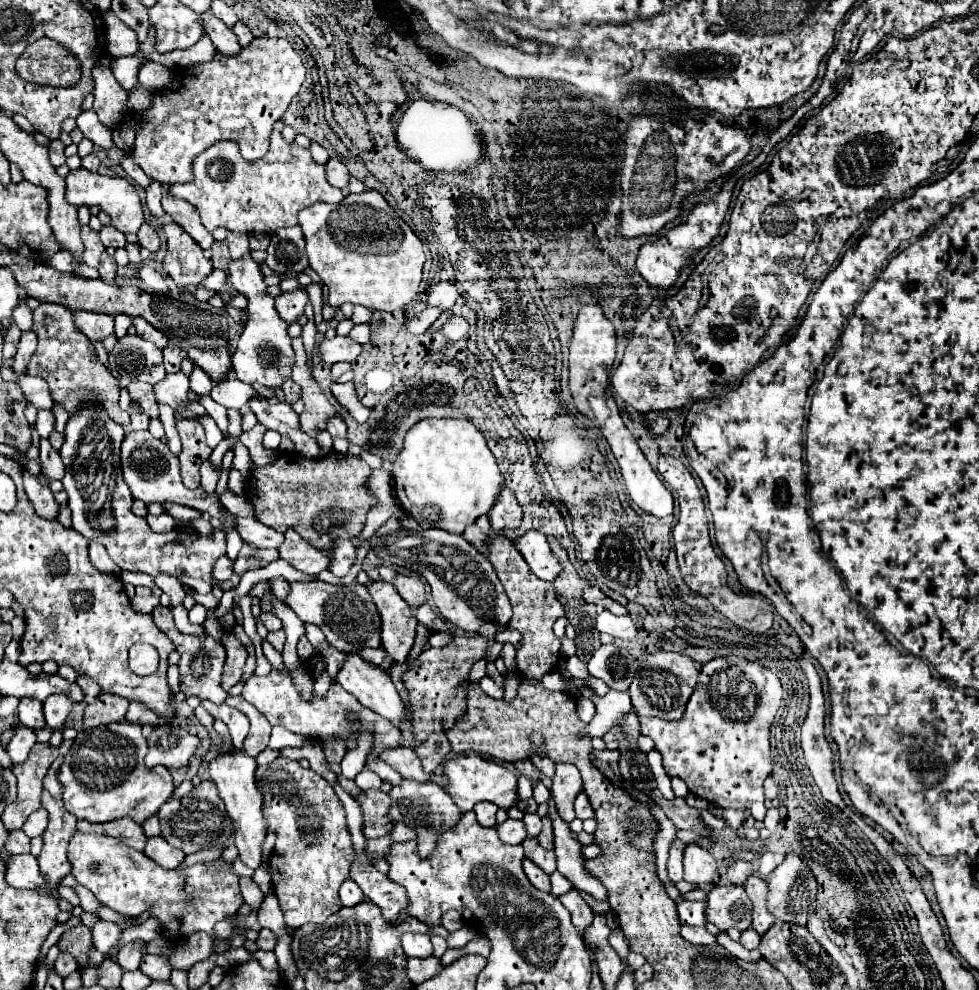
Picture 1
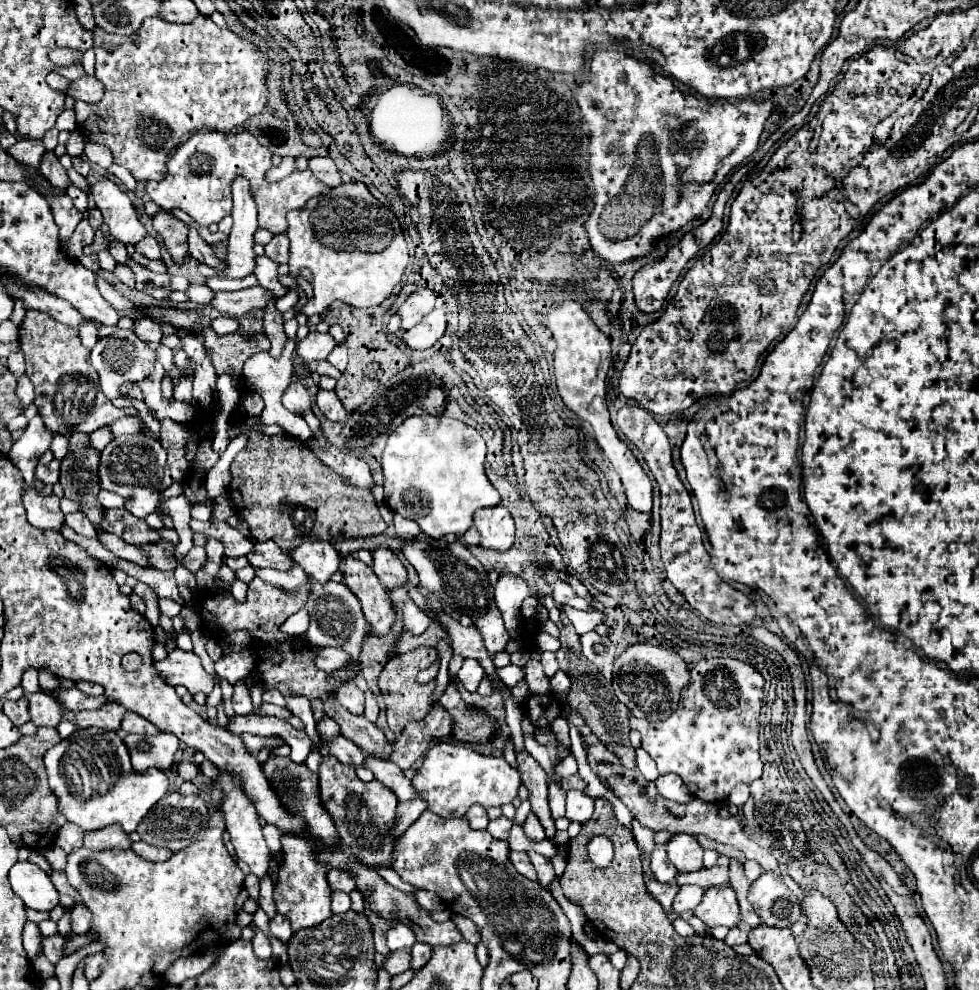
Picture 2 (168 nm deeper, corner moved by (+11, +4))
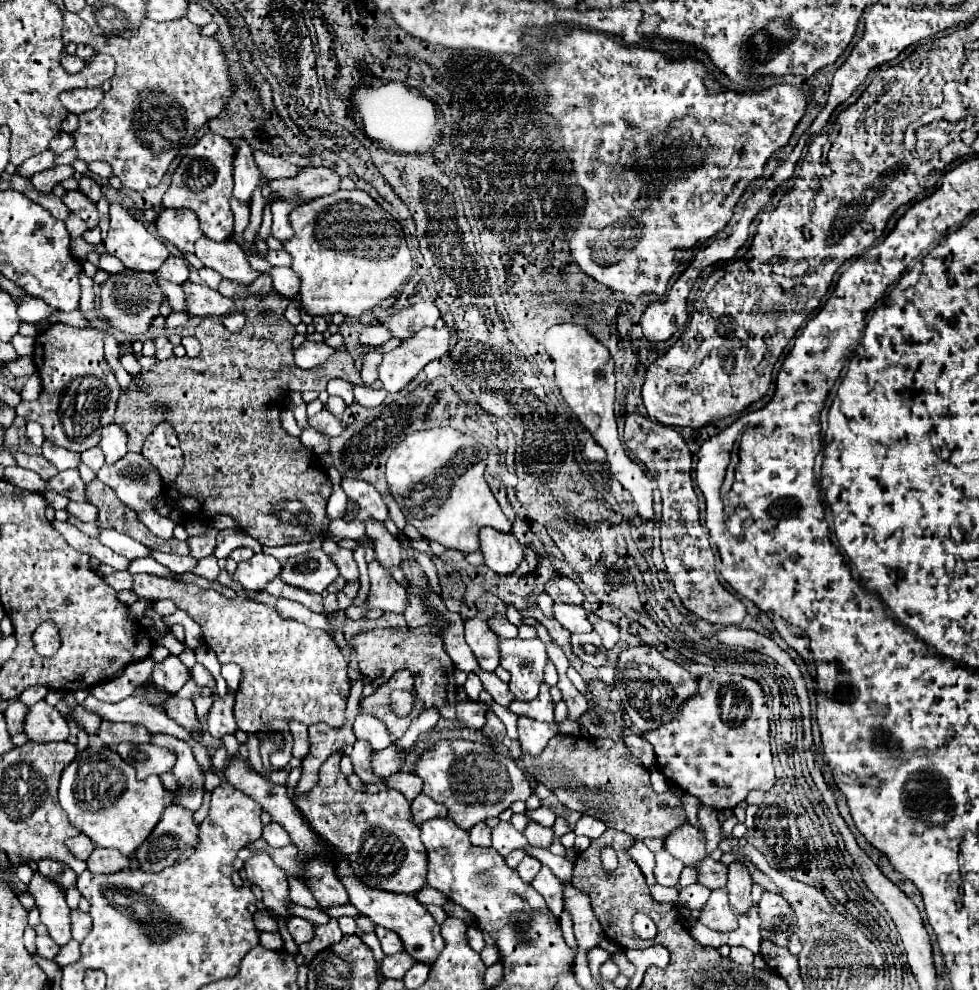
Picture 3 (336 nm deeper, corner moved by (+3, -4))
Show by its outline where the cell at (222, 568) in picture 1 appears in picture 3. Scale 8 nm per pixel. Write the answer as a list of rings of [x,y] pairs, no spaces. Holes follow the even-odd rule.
[[[151,550],[151,558],[157,560],[159,564],[167,566],[171,572],[177,572],[177,574],[185,574],[185,572],[189,572],[197,564],[197,560],[191,558],[191,556],[165,554],[165,552],[157,552],[157,550]]]

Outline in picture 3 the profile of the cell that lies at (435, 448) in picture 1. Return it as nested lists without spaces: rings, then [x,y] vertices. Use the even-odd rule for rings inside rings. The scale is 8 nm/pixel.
[[[435,428],[413,432],[405,436],[387,460],[387,486],[407,522],[425,538],[465,554],[475,552],[479,548],[481,526],[491,526],[497,532],[511,530],[511,522],[501,512],[483,478],[485,458],[487,450],[459,430]]]

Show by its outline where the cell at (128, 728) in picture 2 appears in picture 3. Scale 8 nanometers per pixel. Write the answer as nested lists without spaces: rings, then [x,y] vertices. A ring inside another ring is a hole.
[[[151,734],[151,742],[163,748],[169,748],[177,756],[177,762],[173,766],[173,776],[177,778],[179,788],[177,792],[167,792],[167,796],[171,798],[171,804],[183,806],[189,812],[197,812],[205,794],[205,788],[203,788],[205,774],[195,762],[189,744],[167,734]]]

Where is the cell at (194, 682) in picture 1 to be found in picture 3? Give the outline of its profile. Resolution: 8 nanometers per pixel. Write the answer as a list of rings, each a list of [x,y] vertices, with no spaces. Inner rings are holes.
[[[167,656],[163,662],[155,664],[153,668],[153,682],[161,684],[165,690],[169,690],[171,694],[179,692],[181,686],[187,682],[189,678],[189,668],[185,668],[185,664],[177,658],[177,656]]]

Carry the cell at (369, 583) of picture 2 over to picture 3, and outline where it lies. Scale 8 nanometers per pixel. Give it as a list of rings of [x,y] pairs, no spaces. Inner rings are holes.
[[[339,548],[339,552],[331,554],[331,560],[337,564],[339,574],[341,574],[345,580],[357,580],[357,574],[359,574],[359,572],[351,572],[351,570],[357,570],[357,562],[353,560],[353,552],[351,552],[351,550]]]

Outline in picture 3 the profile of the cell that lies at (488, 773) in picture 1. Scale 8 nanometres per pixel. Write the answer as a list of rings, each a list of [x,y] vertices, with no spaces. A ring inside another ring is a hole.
[[[437,740],[421,752],[415,774],[423,780],[423,794],[445,804],[449,808],[449,818],[463,830],[471,830],[475,824],[499,816],[511,802],[531,796],[531,786],[515,760],[481,742]]]

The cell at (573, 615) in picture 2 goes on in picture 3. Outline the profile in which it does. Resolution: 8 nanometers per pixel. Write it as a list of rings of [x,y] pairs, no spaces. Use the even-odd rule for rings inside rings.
[[[553,604],[553,618],[567,628],[573,634],[581,634],[581,632],[591,632],[591,622],[587,620],[587,612],[583,606],[577,604]]]

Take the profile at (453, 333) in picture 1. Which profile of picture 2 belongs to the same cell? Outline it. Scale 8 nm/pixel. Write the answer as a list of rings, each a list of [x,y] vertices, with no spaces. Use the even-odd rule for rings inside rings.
[[[433,310],[413,330],[407,330],[403,340],[413,350],[425,350],[425,348],[431,348],[443,336],[445,328],[447,328],[445,312]]]

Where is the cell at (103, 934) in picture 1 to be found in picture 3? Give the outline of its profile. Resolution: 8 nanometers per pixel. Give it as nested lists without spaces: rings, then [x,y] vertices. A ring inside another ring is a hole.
[[[71,910],[71,924],[73,924],[73,940],[83,942],[91,930],[91,916],[81,910]]]

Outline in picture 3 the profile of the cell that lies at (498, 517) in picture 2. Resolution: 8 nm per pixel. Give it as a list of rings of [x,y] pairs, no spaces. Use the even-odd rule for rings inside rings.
[[[481,528],[479,542],[479,550],[485,556],[485,566],[489,566],[497,574],[513,574],[523,560],[519,540],[511,532],[501,534],[493,528]]]

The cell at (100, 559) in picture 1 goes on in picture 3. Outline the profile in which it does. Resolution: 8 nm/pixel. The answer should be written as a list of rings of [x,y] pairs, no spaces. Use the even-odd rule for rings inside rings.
[[[69,502],[67,512],[75,514],[83,522],[95,522],[97,520],[97,508],[89,502]]]

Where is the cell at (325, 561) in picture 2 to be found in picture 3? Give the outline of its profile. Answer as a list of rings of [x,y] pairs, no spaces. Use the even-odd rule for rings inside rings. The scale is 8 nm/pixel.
[[[311,550],[295,558],[287,558],[279,578],[295,588],[321,594],[339,576],[337,566],[323,550]]]

